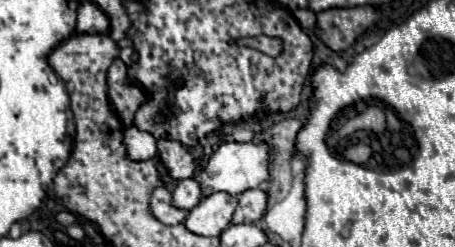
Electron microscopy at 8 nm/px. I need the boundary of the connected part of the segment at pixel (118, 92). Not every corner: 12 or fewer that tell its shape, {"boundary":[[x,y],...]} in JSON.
{"boundary":[[117,57],[107,72],[109,102],[125,128],[146,100],[127,84],[127,67]]}

